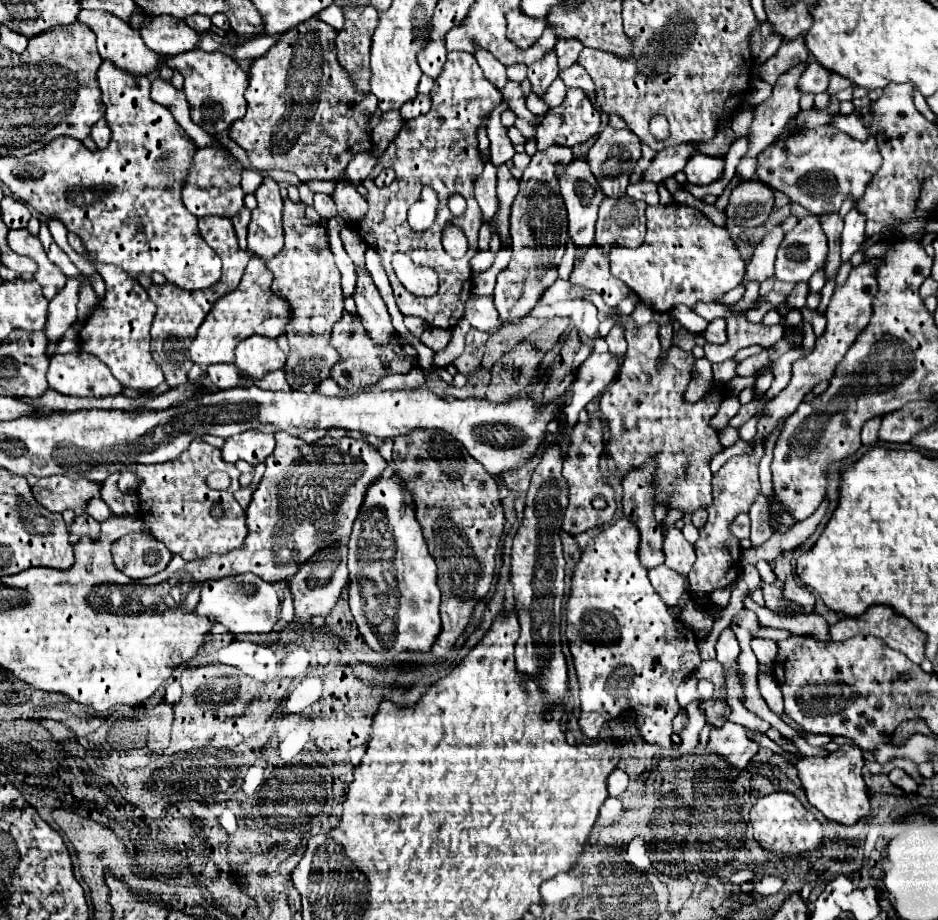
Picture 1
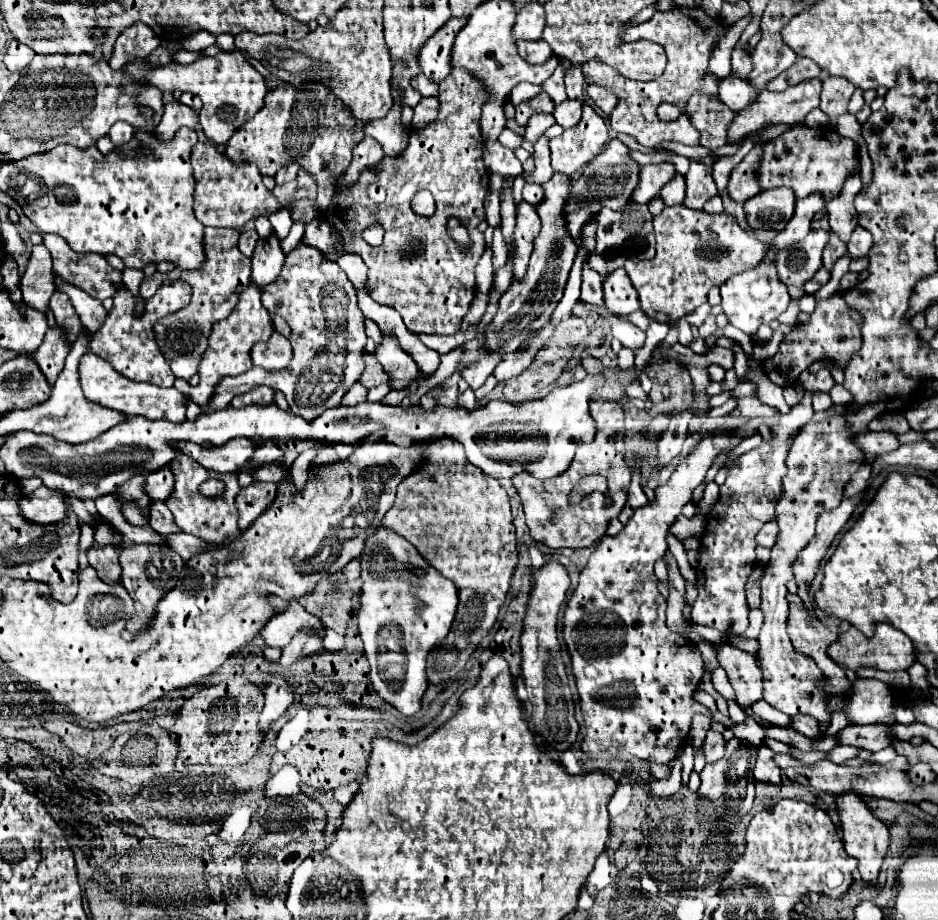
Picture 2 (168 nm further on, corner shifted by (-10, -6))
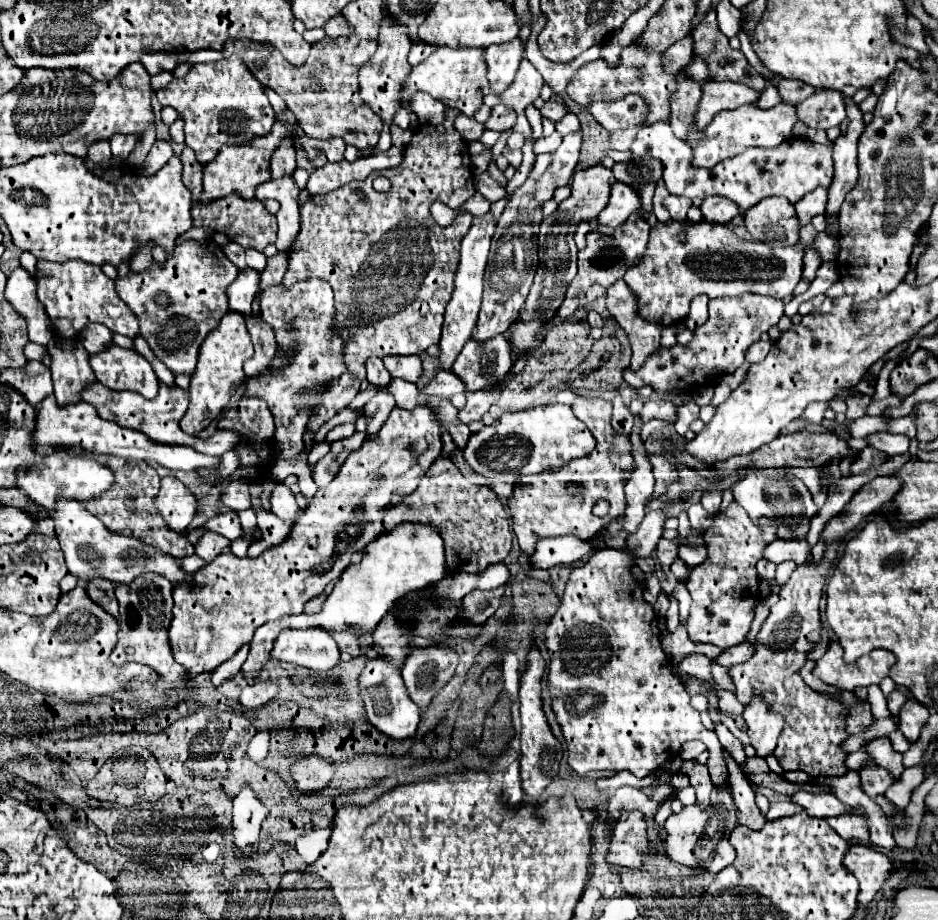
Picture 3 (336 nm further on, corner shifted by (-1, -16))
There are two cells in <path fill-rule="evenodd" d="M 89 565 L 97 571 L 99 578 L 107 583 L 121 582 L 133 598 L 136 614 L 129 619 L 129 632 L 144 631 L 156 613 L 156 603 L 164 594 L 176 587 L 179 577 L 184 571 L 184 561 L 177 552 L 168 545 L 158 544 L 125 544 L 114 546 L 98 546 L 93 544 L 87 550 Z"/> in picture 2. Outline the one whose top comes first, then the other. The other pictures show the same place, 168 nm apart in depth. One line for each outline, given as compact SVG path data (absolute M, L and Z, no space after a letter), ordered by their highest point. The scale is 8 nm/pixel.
M125 544L117 546L118 560L121 566L120 582L133 598L136 614L129 619L129 632L144 631L156 613L156 603L164 594L176 587L184 571L184 561L168 545L158 544Z
M93 544L87 550L86 556L89 565L97 571L97 575L99 578L104 579L104 582L120 582L122 571L118 560L117 546L110 544L98 546L97 544Z

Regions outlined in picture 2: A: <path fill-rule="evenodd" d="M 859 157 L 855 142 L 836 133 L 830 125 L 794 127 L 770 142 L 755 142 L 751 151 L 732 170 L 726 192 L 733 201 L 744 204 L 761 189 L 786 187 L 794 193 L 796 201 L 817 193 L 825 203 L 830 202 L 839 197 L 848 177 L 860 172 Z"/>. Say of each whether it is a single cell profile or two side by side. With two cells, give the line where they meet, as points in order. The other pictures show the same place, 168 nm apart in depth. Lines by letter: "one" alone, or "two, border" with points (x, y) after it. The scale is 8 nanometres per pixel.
A: two, border (766, 143), (757, 171), (759, 184), (762, 188)

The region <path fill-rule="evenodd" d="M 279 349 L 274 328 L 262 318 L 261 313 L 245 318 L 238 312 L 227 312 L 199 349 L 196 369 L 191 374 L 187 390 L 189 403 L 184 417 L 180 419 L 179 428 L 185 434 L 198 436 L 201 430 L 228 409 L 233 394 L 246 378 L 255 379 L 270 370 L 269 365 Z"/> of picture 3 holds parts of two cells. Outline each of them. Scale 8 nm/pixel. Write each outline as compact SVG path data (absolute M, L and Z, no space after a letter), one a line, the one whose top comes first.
M227 312L221 318L218 326L209 332L199 349L196 369L191 374L187 390L189 403L184 417L179 422L179 428L185 434L198 436L201 430L208 427L213 420L219 419L221 413L228 409L233 394L247 378L243 365L245 360L252 357L253 352L253 344L246 327L245 316L239 315L238 312Z
M261 313L252 314L245 320L254 352L249 360L245 360L243 370L248 379L255 379L270 370L269 365L280 347L274 328L262 318Z

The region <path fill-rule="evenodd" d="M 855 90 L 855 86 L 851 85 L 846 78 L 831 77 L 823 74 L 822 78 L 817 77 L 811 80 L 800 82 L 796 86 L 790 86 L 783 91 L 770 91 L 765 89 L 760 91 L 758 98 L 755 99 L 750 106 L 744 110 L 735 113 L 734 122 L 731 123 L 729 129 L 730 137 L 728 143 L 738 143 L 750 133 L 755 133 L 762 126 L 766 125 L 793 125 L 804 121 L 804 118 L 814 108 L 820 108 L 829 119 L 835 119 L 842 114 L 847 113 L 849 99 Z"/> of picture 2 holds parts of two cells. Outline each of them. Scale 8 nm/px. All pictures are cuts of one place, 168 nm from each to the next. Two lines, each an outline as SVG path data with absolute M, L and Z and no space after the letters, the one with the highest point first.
M822 76L822 91L819 107L829 119L835 119L847 113L849 99L855 90L846 78Z
M817 77L811 80L800 82L796 86L790 86L783 91L770 91L765 89L760 91L758 98L744 110L735 113L734 122L729 129L730 137L728 143L738 143L750 133L755 133L762 126L766 125L793 125L804 121L804 118L813 110L819 107L822 91L822 78Z

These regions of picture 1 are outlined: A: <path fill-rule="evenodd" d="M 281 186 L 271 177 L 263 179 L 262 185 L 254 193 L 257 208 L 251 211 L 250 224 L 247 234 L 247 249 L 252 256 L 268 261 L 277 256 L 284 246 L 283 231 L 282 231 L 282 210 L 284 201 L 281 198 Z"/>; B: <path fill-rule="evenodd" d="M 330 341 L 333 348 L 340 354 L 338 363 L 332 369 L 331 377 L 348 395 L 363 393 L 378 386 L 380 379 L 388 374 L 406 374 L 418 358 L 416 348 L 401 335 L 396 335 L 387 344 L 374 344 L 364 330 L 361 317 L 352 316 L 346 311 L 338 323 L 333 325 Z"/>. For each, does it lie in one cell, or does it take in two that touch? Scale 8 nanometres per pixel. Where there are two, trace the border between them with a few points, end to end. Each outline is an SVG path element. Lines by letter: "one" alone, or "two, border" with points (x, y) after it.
A: one
B: one

